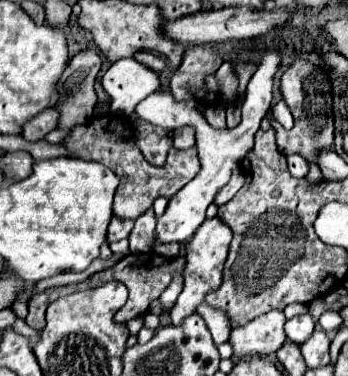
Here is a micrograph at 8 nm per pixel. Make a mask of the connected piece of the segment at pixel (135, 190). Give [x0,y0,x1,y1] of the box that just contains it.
[62,122,200,220]

